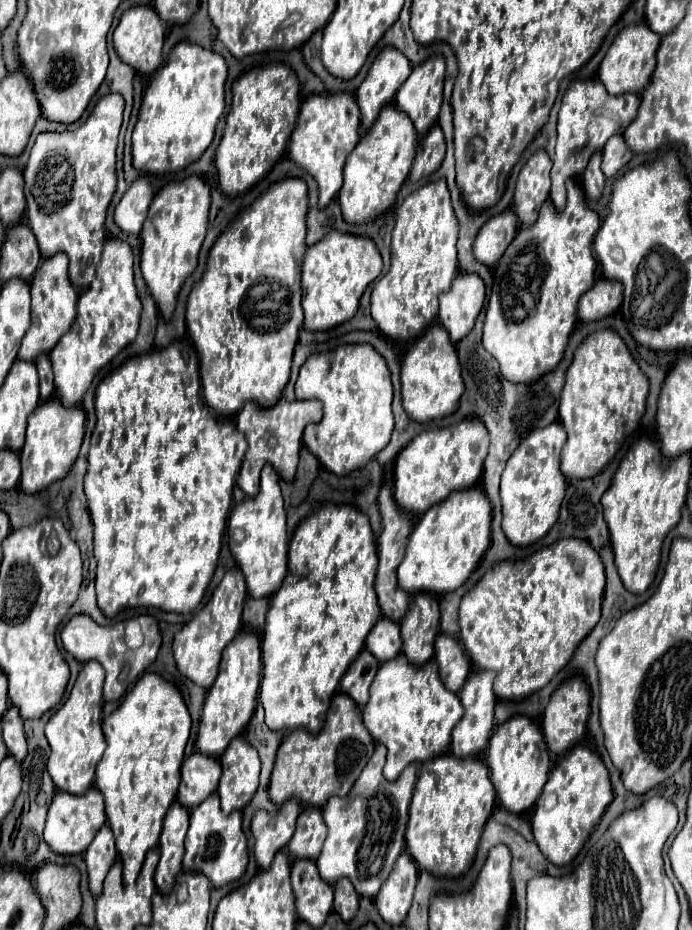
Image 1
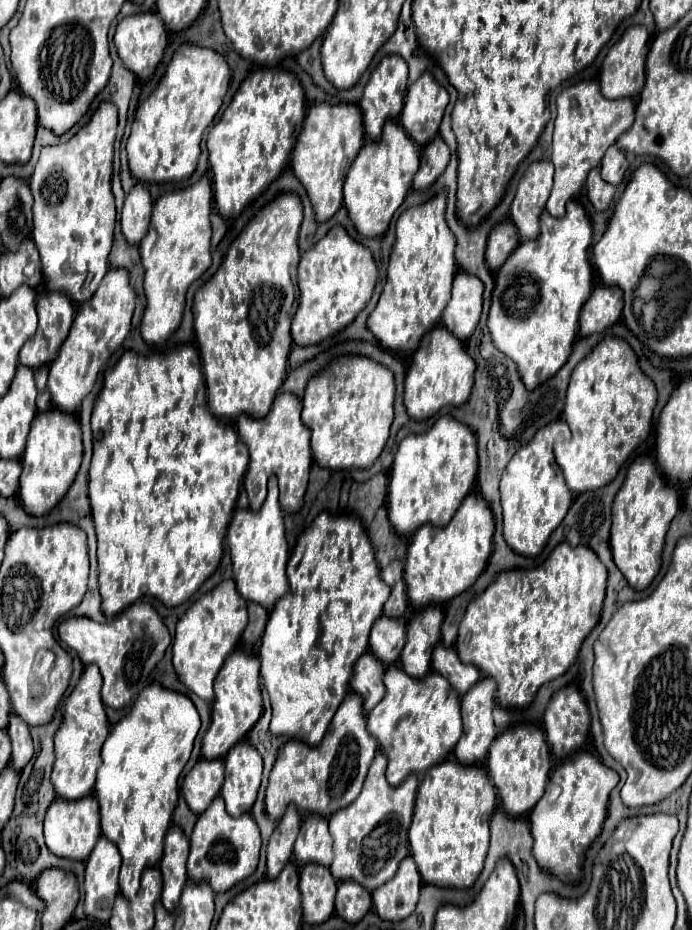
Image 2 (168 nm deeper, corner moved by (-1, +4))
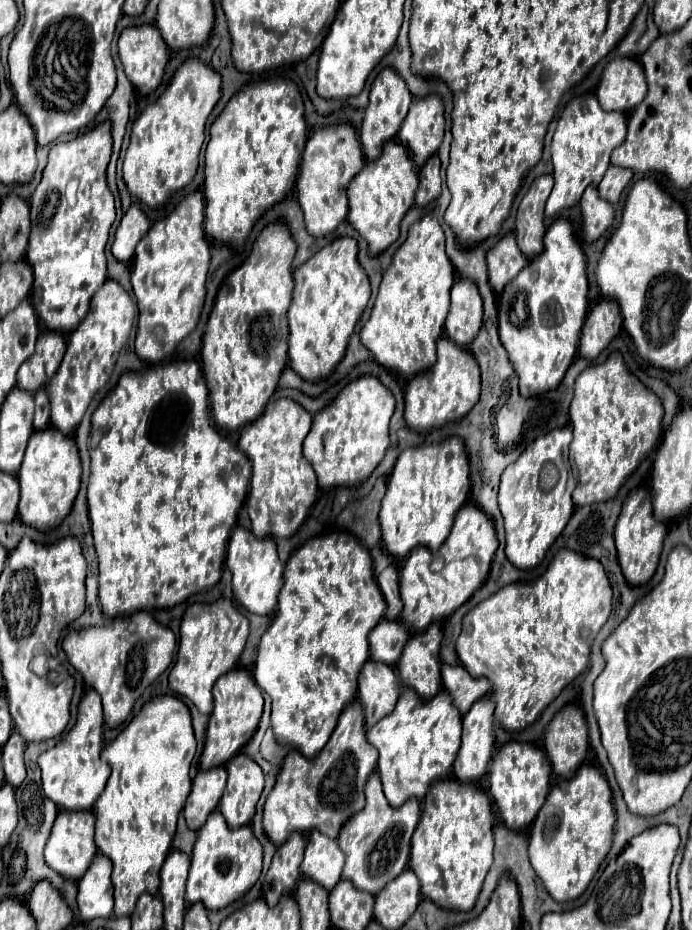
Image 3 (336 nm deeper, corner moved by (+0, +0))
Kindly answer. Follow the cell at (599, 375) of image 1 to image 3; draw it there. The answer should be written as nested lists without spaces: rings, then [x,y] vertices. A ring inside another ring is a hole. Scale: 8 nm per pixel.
[[[612,353],[606,363],[588,367],[578,379],[570,405],[570,423],[574,439],[570,445],[570,465],[576,471],[574,505],[592,505],[610,501],[622,483],[658,445],[662,435],[662,401],[634,377],[620,353]]]

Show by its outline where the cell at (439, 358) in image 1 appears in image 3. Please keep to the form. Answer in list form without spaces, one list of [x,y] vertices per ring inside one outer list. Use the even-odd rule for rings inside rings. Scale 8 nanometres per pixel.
[[[440,337],[436,343],[438,361],[432,369],[416,375],[406,389],[406,423],[412,431],[422,433],[432,427],[444,427],[450,421],[460,421],[470,413],[480,397],[480,369],[472,353],[448,341],[448,337]]]

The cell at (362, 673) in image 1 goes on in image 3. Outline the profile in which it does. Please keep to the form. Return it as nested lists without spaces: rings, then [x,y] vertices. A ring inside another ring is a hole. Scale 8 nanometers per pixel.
[[[372,659],[364,663],[358,677],[358,699],[362,703],[368,729],[392,713],[400,697],[400,689],[402,685],[388,665],[380,665]]]

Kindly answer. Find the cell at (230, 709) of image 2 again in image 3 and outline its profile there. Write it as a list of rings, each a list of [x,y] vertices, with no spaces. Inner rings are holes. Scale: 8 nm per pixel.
[[[232,669],[222,675],[214,685],[214,711],[210,715],[208,731],[206,731],[206,745],[200,759],[200,767],[212,769],[222,767],[232,759],[254,735],[262,715],[262,693],[250,673],[242,669]]]

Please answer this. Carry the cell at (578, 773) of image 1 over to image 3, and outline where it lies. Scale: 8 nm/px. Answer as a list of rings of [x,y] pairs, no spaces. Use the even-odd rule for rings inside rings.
[[[584,765],[572,779],[560,781],[552,787],[532,825],[528,853],[536,875],[554,901],[572,901],[586,891],[612,847],[614,823],[616,813],[612,805],[612,791],[604,773],[596,767]],[[548,823],[554,823],[554,831],[550,835],[546,833]]]

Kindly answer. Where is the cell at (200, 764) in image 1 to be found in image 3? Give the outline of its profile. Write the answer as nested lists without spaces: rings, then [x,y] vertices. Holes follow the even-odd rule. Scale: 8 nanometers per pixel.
[[[216,767],[210,771],[200,771],[192,783],[192,793],[184,805],[186,825],[192,831],[198,831],[208,815],[218,807],[218,801],[224,793],[226,785],[226,769]]]

